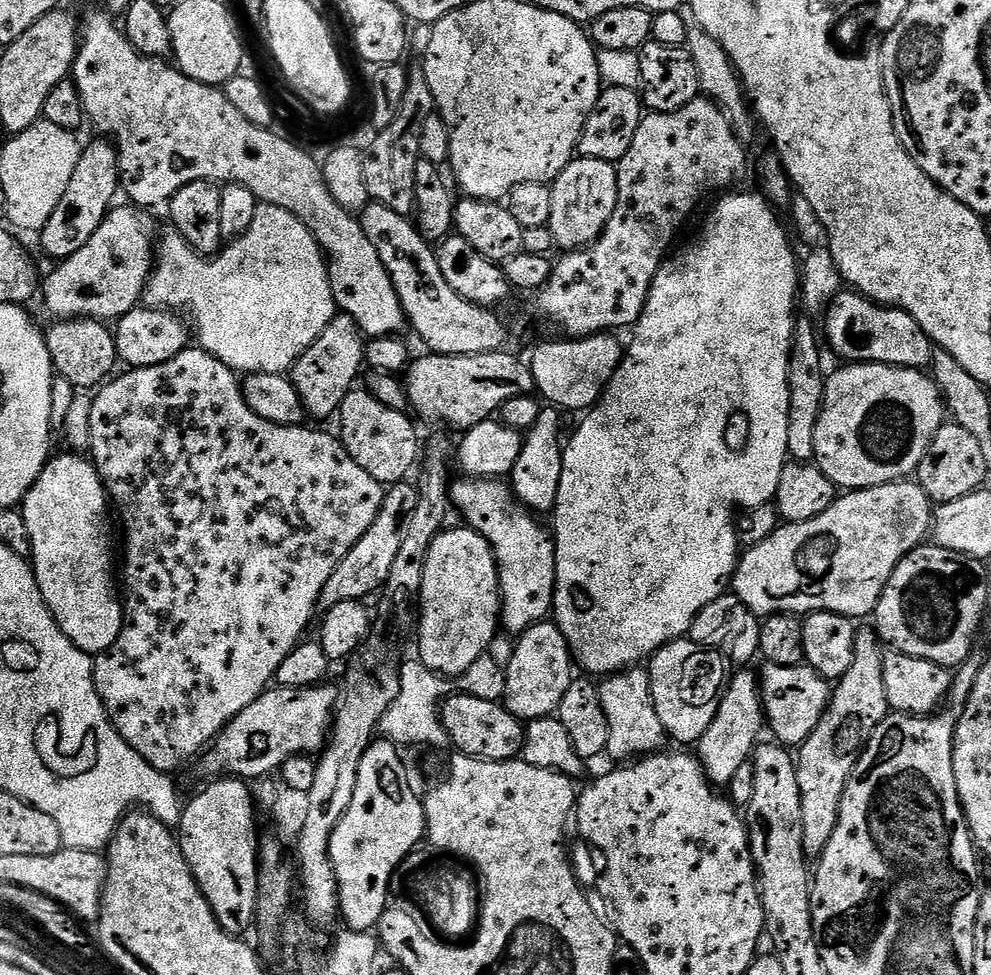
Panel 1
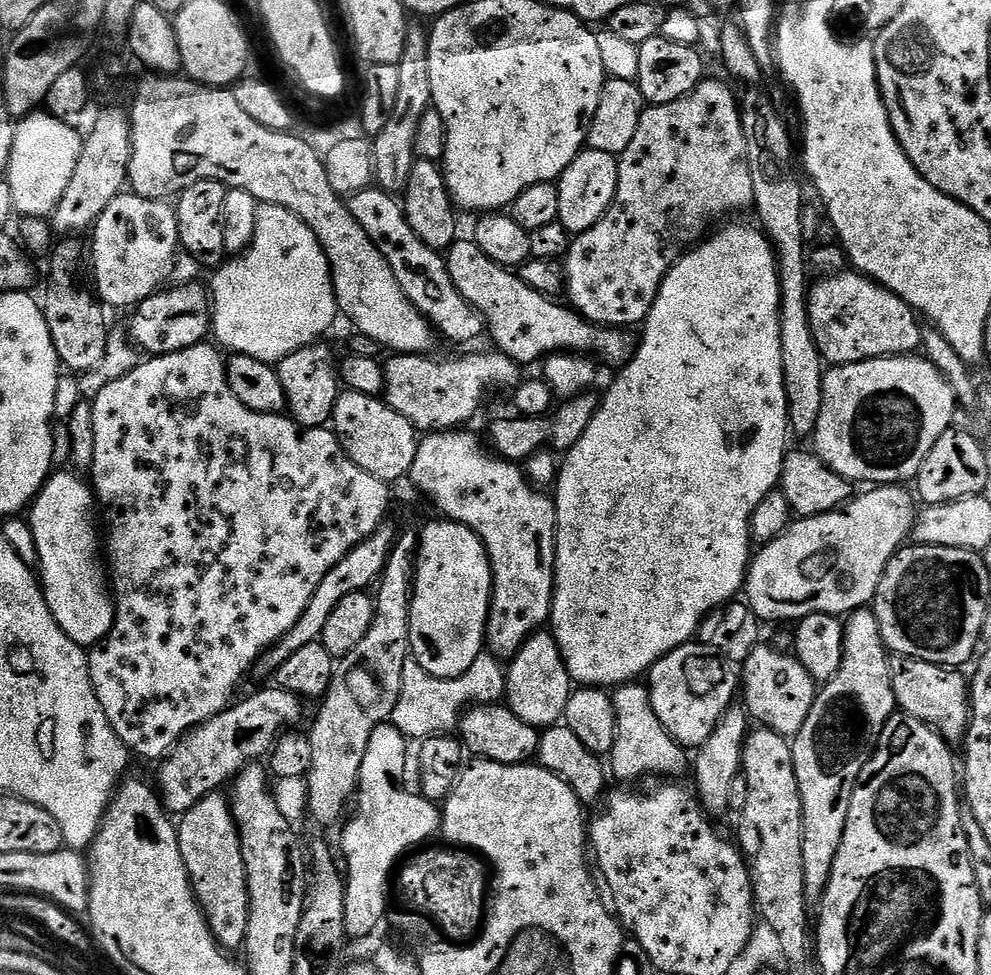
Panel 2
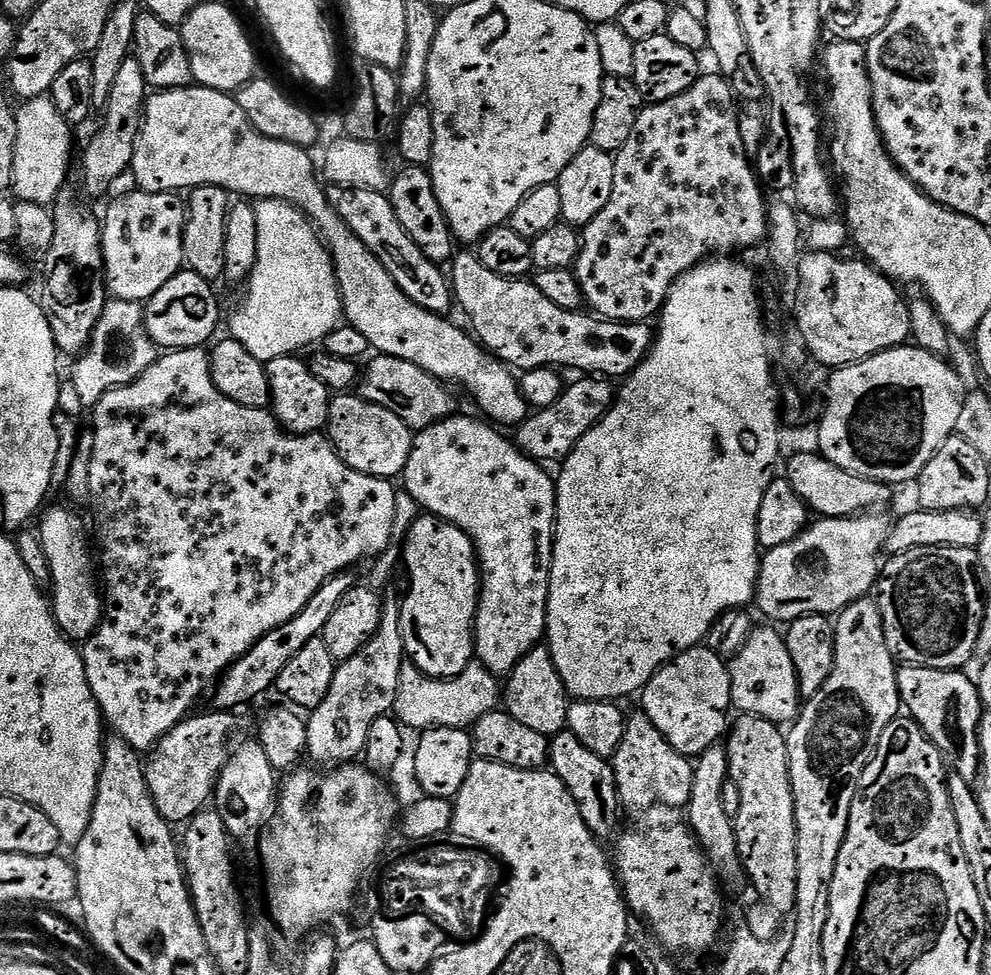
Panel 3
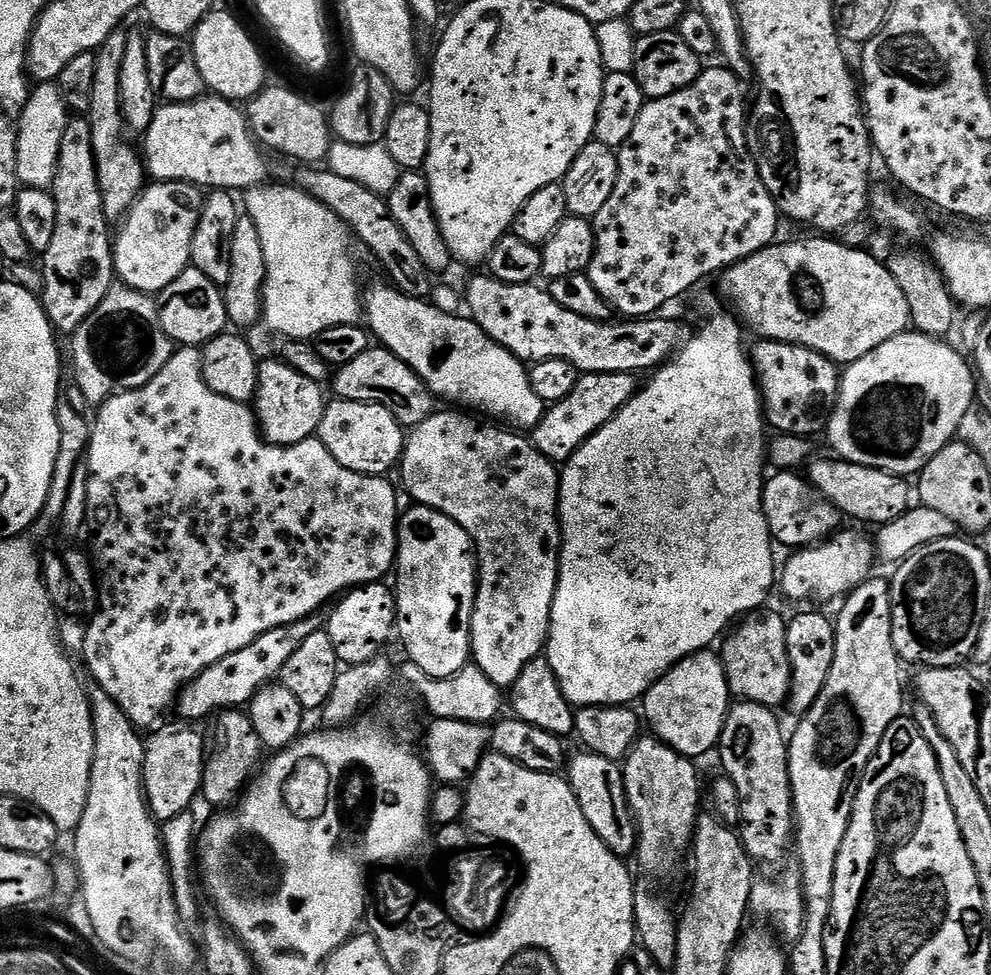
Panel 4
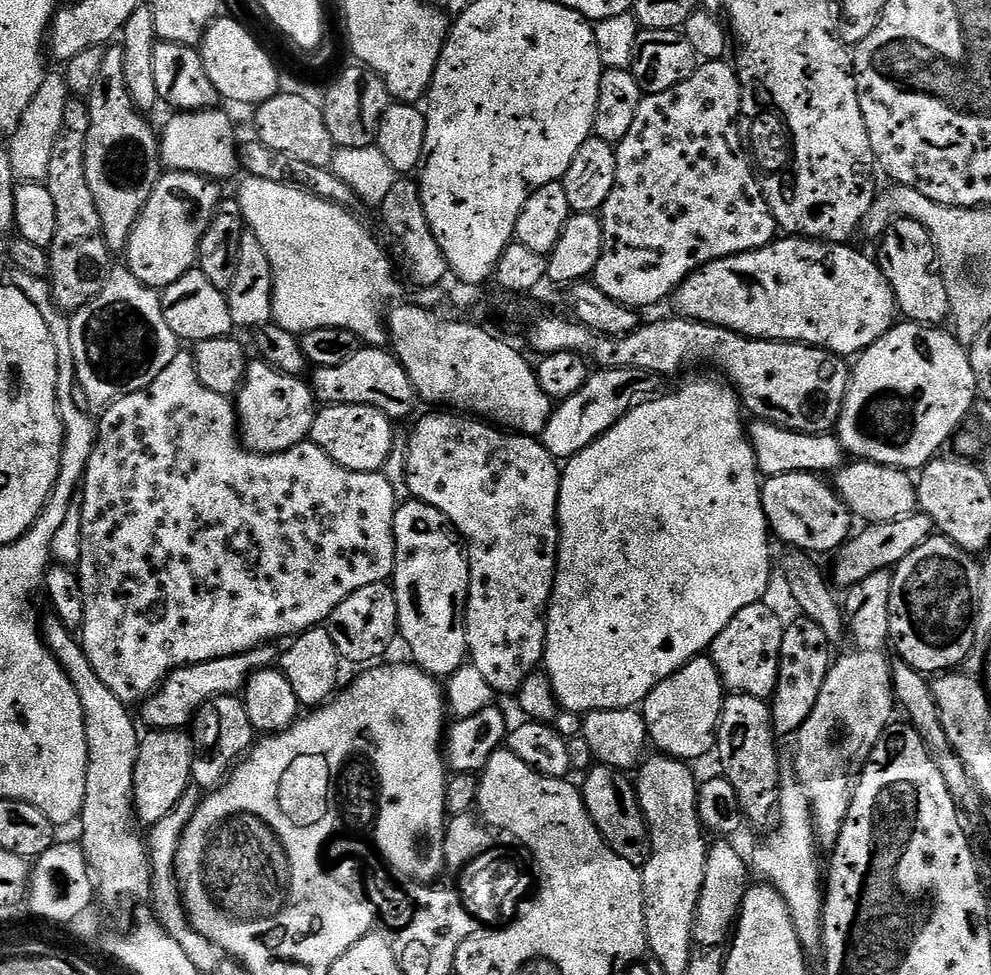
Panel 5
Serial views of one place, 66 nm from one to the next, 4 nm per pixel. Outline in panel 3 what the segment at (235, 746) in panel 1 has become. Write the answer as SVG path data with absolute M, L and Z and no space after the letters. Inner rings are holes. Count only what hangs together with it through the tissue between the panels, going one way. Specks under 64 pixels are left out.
M211 710L201 716L189 715L174 730L170 730L147 753L144 773L150 794L154 798L154 806L158 806L158 814L173 826L187 825L198 813L205 811L204 804L213 799L216 780L226 766L230 755L228 739L236 728L236 720L231 711Z

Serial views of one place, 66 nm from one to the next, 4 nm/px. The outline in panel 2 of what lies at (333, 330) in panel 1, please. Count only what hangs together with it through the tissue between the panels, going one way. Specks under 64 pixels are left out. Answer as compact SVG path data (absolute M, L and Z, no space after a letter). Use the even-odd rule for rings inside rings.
M324 342L309 344L306 348L286 354L275 365L278 382L282 382L287 415L291 416L301 428L323 428L332 419L336 400L340 397L342 385L338 375L337 357L332 357Z

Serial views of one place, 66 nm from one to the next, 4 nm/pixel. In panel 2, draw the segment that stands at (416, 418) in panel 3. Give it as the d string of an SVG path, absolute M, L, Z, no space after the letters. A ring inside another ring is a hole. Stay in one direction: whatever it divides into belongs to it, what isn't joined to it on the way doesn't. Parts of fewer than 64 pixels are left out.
M499 350L485 356L464 356L461 360L431 360L428 354L409 356L389 355L384 364L384 403L398 410L416 427L417 433L431 434L459 429L476 416L488 392L495 388L515 389L521 383L521 365L514 363Z

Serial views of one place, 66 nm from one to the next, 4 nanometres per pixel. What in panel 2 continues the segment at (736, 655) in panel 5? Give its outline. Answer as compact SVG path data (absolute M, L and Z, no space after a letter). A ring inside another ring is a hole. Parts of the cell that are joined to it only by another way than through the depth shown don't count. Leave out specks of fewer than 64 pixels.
M760 642L742 663L742 669L742 704L749 717L771 732L785 738L795 738L814 706L818 691L816 681L810 678L810 674L806 674L806 666L802 666L795 655L788 653L787 656L765 642Z

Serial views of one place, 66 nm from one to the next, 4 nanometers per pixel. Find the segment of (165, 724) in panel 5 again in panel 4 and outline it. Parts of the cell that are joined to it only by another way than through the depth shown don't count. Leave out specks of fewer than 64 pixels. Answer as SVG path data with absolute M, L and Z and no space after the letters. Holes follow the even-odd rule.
M319 615L309 616L307 620L299 620L286 626L278 626L274 630L266 630L250 646L242 646L234 654L226 654L214 666L206 666L202 674L189 680L180 689L180 695L176 698L174 712L177 712L179 719L184 722L200 722L208 715L219 714L225 710L240 710L252 701L254 694L268 684L273 683L279 677L282 666L286 666L286 658L310 638L310 634L321 631L322 620Z

